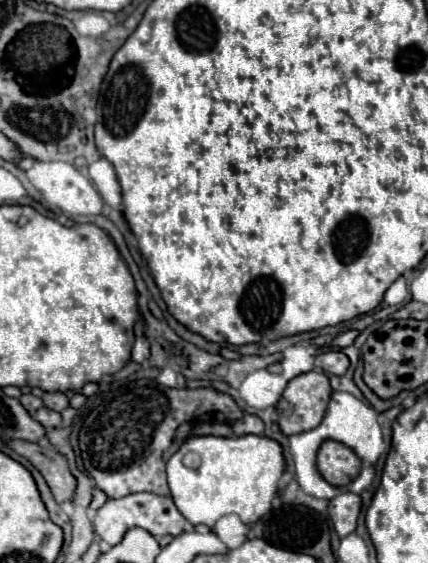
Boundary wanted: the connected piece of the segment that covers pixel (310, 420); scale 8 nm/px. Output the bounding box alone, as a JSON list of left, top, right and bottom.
[277,370,331,434]

